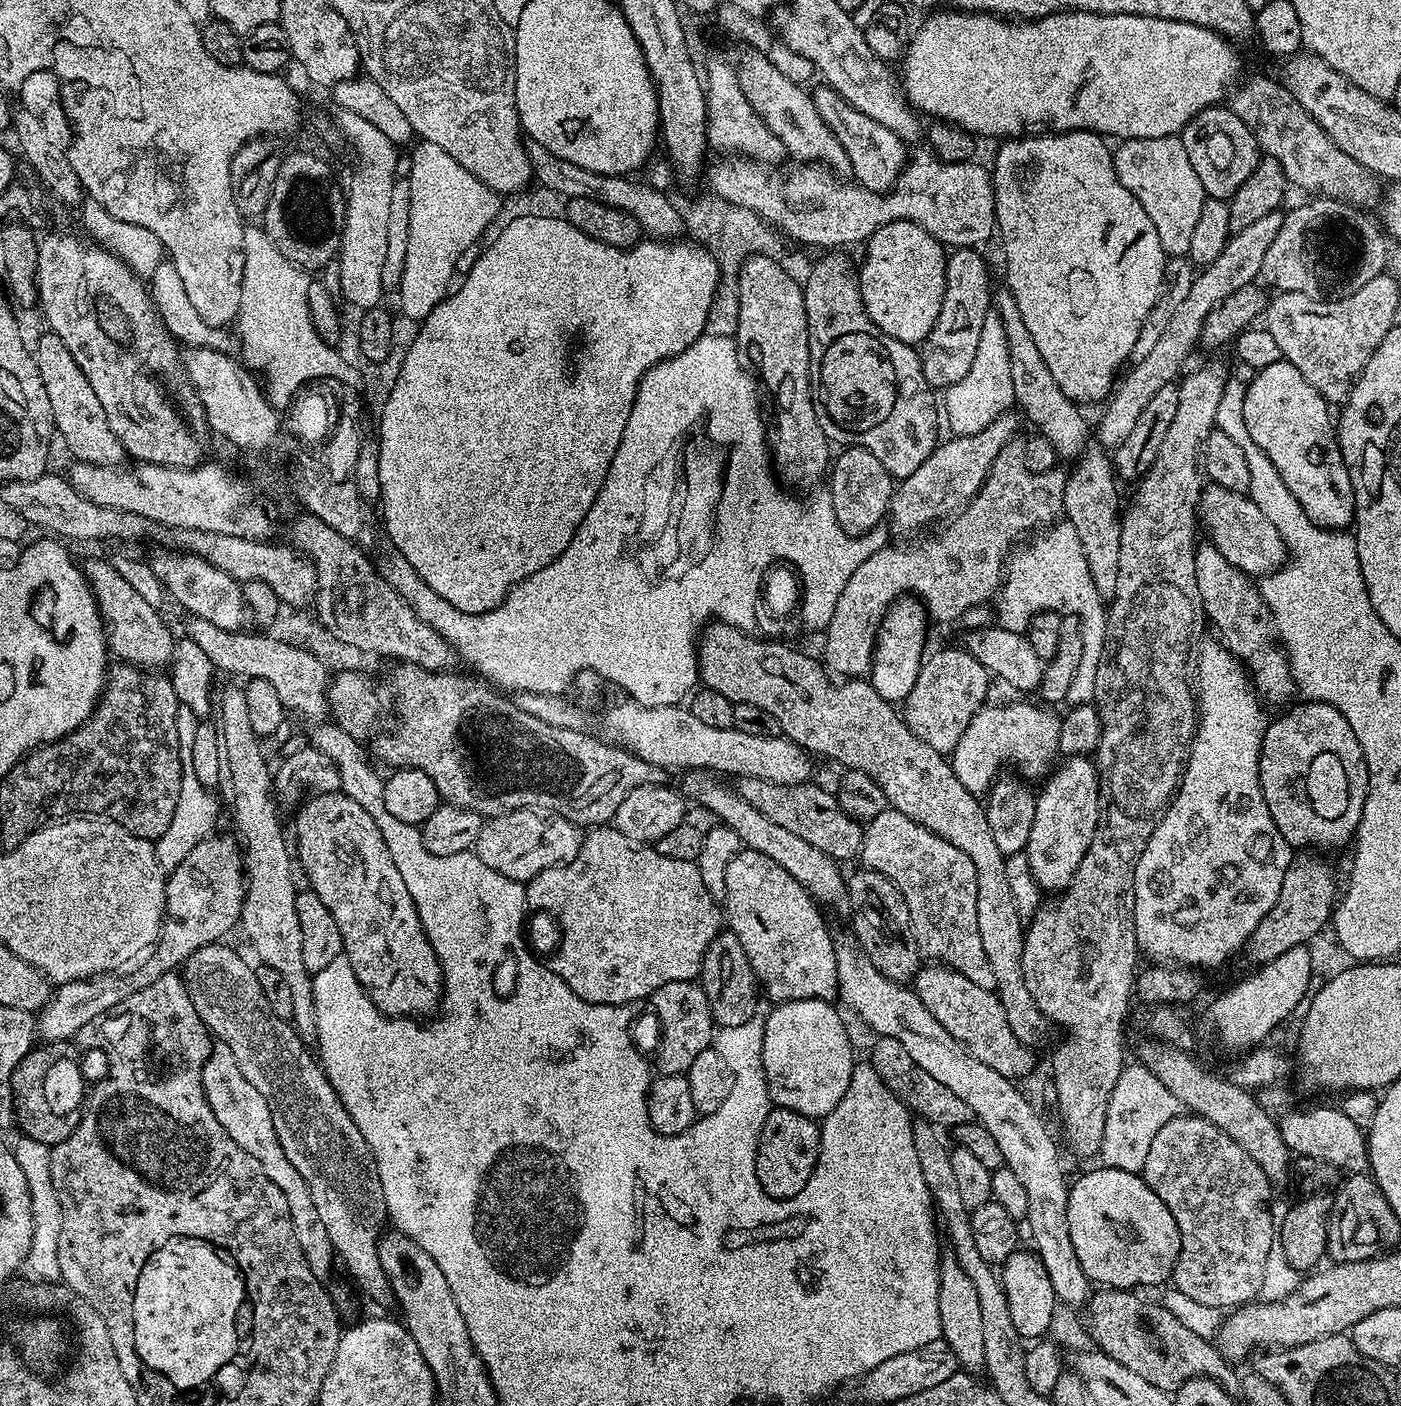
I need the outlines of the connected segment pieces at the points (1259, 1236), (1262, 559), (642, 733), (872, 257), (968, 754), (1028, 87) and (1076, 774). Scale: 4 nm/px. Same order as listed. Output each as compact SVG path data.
M1185 1114L1166 1122L1166 1126L1154 1134L1142 1175L1150 1190L1166 1202L1166 1210L1174 1214L1174 1222L1178 1222L1180 1253L1171 1275L1177 1290L1204 1308L1235 1310L1253 1303L1262 1290L1266 1262L1278 1240L1278 1224L1275 1219L1272 1221L1272 1208L1268 1205L1274 1188L1266 1174L1262 1174L1262 1166L1258 1166L1234 1138L1218 1130L1218 1126L1200 1116Z
M1209 483L1200 494L1198 520L1203 531L1204 528L1208 531L1207 539L1226 558L1226 562L1230 562L1239 572L1244 572L1249 578L1267 576L1268 573L1283 568L1289 559L1288 548L1284 545L1282 534L1274 530L1274 522L1270 522L1270 518L1266 518L1266 514L1262 514L1262 510L1258 510L1256 503L1245 493L1226 490L1222 486Z
M620 698L605 718L604 724L613 741L629 751L638 760L665 770L707 770L713 774L725 772L739 778L762 778L766 782L779 784L802 784L809 779L812 764L809 753L784 736L757 738L755 734L742 734L742 730L730 727L718 730L706 726L694 718L691 710L684 706L642 706L637 700Z
M891 220L867 240L867 248L868 253L864 256L864 265L859 265L858 275L862 302L869 318L886 334L890 334L890 338L904 344L919 345L930 334L942 310L948 265L945 245L939 244L933 236L926 234L921 224L915 224L912 220Z
M1004 704L1001 708L985 706L974 714L970 726L966 726L966 734L962 734L958 746L950 754L953 772L966 790L975 794L987 793L1004 770L1000 768L1006 767L1007 764L1013 764L1017 768L1015 771L1028 782L1033 782L1032 780L1038 779L1039 776L1044 778L1049 775L1050 769L1053 767L1052 759L1057 759L1060 750L1061 717L1047 712L1047 710L1052 711L1047 707L1036 704Z
M936 10L924 20L924 25L917 27L913 31L906 47L902 52L902 61L904 60L904 80L902 76L902 91L904 93L905 100L912 105L913 109L917 113L923 114L925 117L931 118L936 122L943 122L946 124L955 124L958 128L963 128L965 132L977 137L983 138L983 136L1000 136L999 138L1019 138L1025 135L1026 129L1032 130L1035 124L1049 124L1049 129L1052 132L1087 132L1089 130L1093 132L1099 132L1101 136L1105 138L1111 138L1116 136L1117 141L1121 140L1133 140L1134 138L1162 138L1163 136L1175 136L1184 131L1184 128L1188 123L1201 112L1203 108L1211 108L1219 105L1220 100L1229 95L1230 89L1237 83L1236 71L1239 70L1240 64L1236 61L1236 56L1232 53L1234 48L1233 41L1223 37L1220 33L1210 30L1209 28L1203 28L1202 26L1196 26L1190 22L1178 22L1177 20L1167 20L1166 18L1150 18L1149 16L1135 16L1134 14L1100 14L1098 12L1069 12L1067 10L1061 10L1050 14L1049 16L1040 16L1037 20L1019 20L1016 18L1005 18L1003 16L997 16L990 12L965 12L963 10Z
M1074 756L1063 761L1064 765L1047 777L1044 789L1039 789L1036 797L1036 813L1034 814L1034 830L1030 830L1030 842L1026 849L1030 870L1040 884L1041 889L1052 892L1064 890L1071 884L1074 874L1082 862L1090 842L1094 838L1094 830L1100 824L1100 776L1096 765L1087 756Z

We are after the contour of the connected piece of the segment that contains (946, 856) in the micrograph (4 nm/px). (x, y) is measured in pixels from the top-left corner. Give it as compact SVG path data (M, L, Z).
M892 807L884 808L882 814L867 821L863 825L863 830L864 837L860 843L859 863L863 867L890 878L890 882L894 882L894 886L898 886L912 915L912 928L916 932L916 943L919 944L921 953L929 961L952 968L958 974L970 978L970 982L974 982L978 986L995 989L993 967L986 958L986 953L982 948L981 935L978 932L978 878L964 876L964 872L975 872L972 861L964 864L967 854L958 847L952 846L944 838L940 838L938 834L932 833L926 826L911 821L905 814L899 813Z

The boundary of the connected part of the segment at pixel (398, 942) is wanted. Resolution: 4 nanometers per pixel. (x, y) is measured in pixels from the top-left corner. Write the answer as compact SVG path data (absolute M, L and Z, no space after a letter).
M342 791L309 795L299 808L300 813L296 816L296 844L294 840L299 867L300 864L304 867L307 887L318 894L330 914L334 914L334 922L338 922L344 943L343 955L348 957L358 982L364 987L364 993L383 1016L431 1017L432 1007L435 1004L437 1007L442 1000L444 971L426 938L416 913L414 898L410 898L410 890L406 890L406 882L402 882L402 874L398 874L396 858L390 854L374 818L370 818L370 814L366 814L366 810L362 810L354 798L345 796Z

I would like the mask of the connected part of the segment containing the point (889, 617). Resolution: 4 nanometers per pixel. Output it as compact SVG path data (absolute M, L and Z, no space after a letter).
M912 596L900 597L884 615L876 637L872 667L868 671L868 681L884 700L893 704L901 703L914 688L926 654L926 622L927 609L919 599Z

